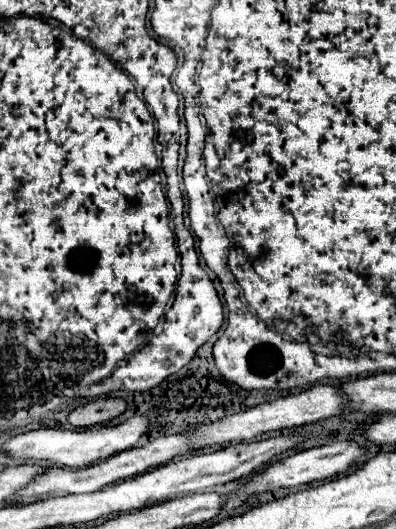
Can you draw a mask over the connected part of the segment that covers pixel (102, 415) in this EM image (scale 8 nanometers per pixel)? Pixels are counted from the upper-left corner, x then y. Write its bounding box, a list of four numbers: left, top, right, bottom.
[67,398,127,428]

